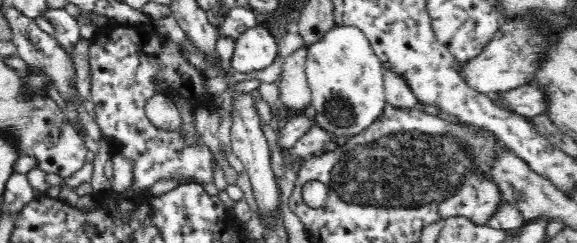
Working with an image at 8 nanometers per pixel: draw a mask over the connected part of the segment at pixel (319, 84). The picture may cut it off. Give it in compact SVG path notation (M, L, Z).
M335 26L323 38L307 47L306 76L312 94L310 109L315 114L315 124L329 130L343 143L381 116L381 109L386 103L383 63L371 47L371 41L357 26Z

